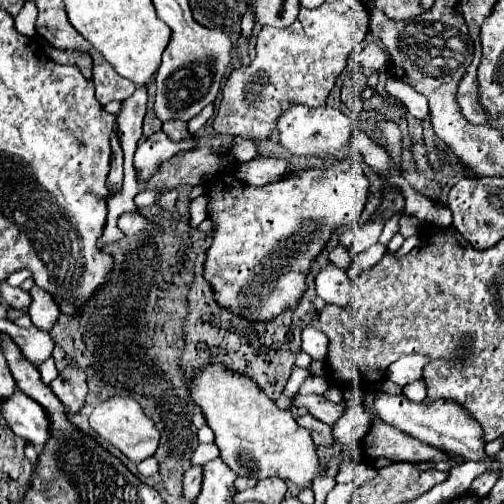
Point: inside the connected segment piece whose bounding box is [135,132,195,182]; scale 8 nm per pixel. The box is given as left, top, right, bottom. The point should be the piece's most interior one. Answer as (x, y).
(157, 148)

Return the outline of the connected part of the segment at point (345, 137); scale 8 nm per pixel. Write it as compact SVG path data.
M291 106L279 120L277 120L277 132L279 142L293 154L293 156L317 156L325 160L327 156L337 158L339 152L351 144L353 132L357 128L357 122L349 118L347 114L335 110L335 108L307 108L307 106Z

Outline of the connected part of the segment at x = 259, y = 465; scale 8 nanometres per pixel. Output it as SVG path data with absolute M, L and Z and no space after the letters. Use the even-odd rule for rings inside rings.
M205 366L199 368L191 378L191 398L203 408L207 426L215 432L215 444L221 450L221 458L239 474L239 476L255 476L259 480L267 476L279 476L283 480L291 480L301 488L311 488L315 478L325 474L325 468L319 462L317 446L307 428L299 426L293 418L291 410L281 410L273 400L269 400L253 380L233 374L223 366Z

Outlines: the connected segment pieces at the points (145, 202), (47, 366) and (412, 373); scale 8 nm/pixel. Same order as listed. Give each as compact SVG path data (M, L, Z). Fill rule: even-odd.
M161 189L141 191L134 198L135 205L137 207L152 205L156 202L156 195L162 193L163 190Z
M49 358L47 362L43 362L43 364L37 366L37 368L39 368L39 374L41 374L43 384L49 384L53 378L57 378L57 368L55 368L53 358Z
M409 354L409 356L401 356L399 360L395 360L389 366L389 380L399 384L399 386L407 386L415 380L421 378L421 370L429 364L429 358L425 358L423 354Z

